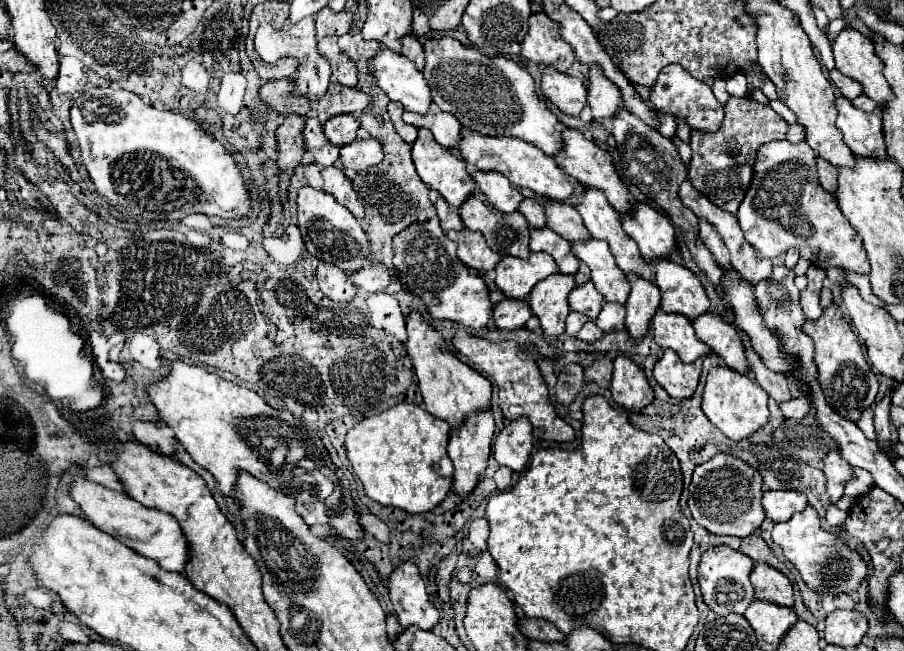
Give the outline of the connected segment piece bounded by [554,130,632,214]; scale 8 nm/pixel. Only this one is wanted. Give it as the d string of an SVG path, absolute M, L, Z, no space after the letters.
M564 130L562 132L564 136L564 150L560 154L554 156L554 160L558 160L558 166L572 178L576 178L580 184L584 186L592 186L592 188L598 188L606 194L608 202L616 208L616 212L620 214L628 214L632 208L630 204L630 196L628 196L628 186L620 180L620 176L616 174L616 168L614 168L614 162L612 162L612 156L604 150L604 148L598 148L592 140L588 140L582 132L578 130Z

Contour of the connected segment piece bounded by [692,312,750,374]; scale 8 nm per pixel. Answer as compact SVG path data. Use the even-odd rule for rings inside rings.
M712 312L706 316L702 314L702 318L696 318L692 324L698 332L698 338L702 338L702 342L706 342L726 362L728 368L736 370L738 374L750 372L742 338L734 326Z

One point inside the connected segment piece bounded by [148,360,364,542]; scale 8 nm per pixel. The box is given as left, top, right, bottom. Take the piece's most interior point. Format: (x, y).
(209, 415)

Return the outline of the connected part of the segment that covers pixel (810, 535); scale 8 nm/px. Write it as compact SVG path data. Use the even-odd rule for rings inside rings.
M806 506L804 512L794 514L794 518L784 524L776 524L772 530L772 540L782 548L786 560L790 560L798 568L808 588L812 588L818 596L850 594L858 590L868 574L866 562L862 560L858 550L850 550L850 546L838 534L824 530L820 526L818 512L812 506Z

